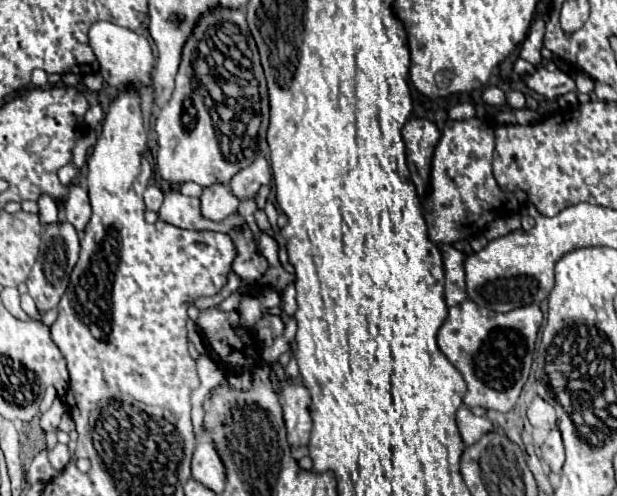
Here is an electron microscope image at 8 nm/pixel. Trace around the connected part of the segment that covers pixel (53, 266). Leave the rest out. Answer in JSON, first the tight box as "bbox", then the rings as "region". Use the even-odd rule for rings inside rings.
{"bbox":[28,222,80,314],"region":[[[54,222],[44,226],[42,234],[42,244],[40,244],[40,254],[36,258],[36,264],[28,276],[28,292],[34,298],[40,314],[56,308],[62,294],[68,288],[70,274],[78,262],[78,252],[80,252],[80,240],[78,240],[78,230],[70,222]]]}

